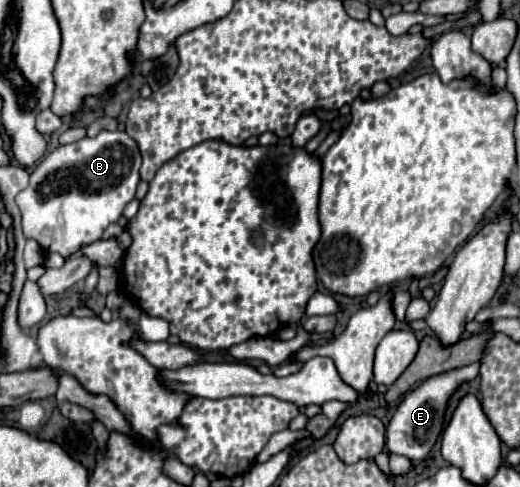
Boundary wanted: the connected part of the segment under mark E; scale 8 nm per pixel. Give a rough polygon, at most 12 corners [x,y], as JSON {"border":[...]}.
{"border":[[480,361],[432,375],[398,405],[386,447],[414,463],[442,433],[448,399]]}

